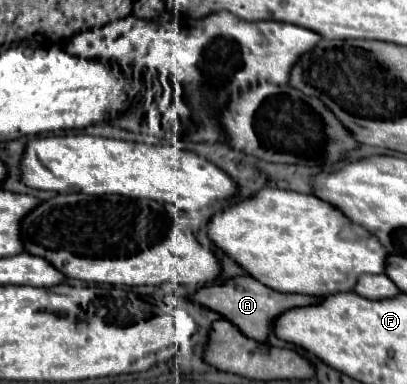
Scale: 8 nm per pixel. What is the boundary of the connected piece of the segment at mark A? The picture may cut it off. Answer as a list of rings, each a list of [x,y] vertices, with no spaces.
[[[239,275],[239,277],[233,277],[233,279],[229,279],[225,283],[219,283],[219,285],[201,287],[195,293],[191,293],[191,299],[195,303],[219,313],[221,317],[231,321],[245,337],[255,339],[259,343],[267,341],[267,337],[271,335],[271,319],[273,317],[285,313],[291,307],[301,307],[301,305],[309,305],[309,303],[319,301],[319,299],[307,297],[307,295],[287,295],[287,293],[273,291],[273,289],[261,285],[259,281],[251,279],[249,275]]]

